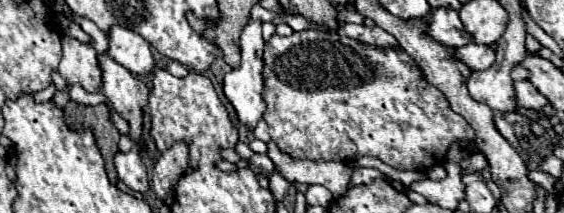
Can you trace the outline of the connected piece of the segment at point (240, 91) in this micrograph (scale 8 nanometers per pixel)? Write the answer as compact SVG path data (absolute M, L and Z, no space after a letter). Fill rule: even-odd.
M263 21L247 23L247 27L241 33L241 65L237 69L231 69L231 73L225 73L225 79L223 79L225 97L235 107L239 121L245 123L247 127L255 127L261 115L265 113L265 103L261 99L261 91L263 91L261 69L263 69L263 45L265 45L261 37L261 27L263 27Z

